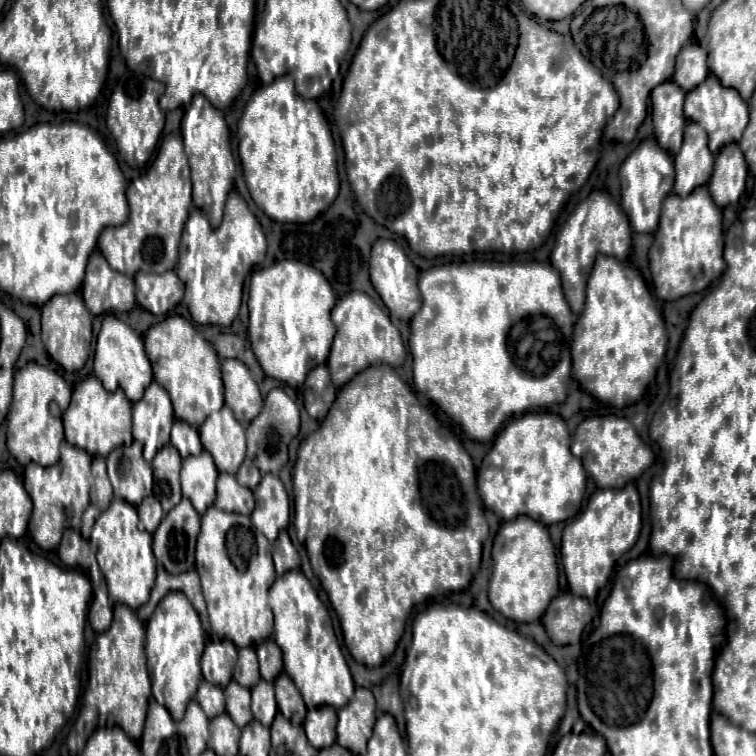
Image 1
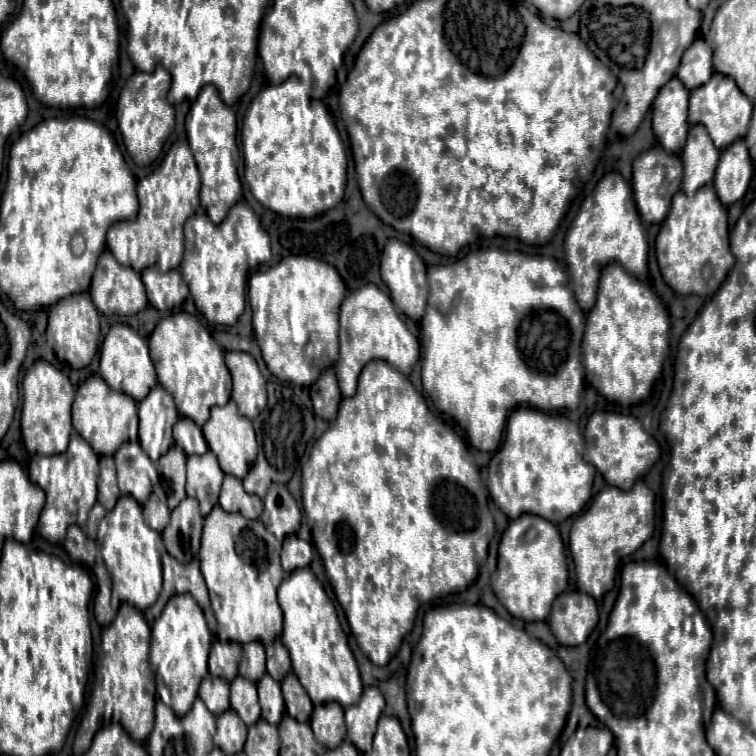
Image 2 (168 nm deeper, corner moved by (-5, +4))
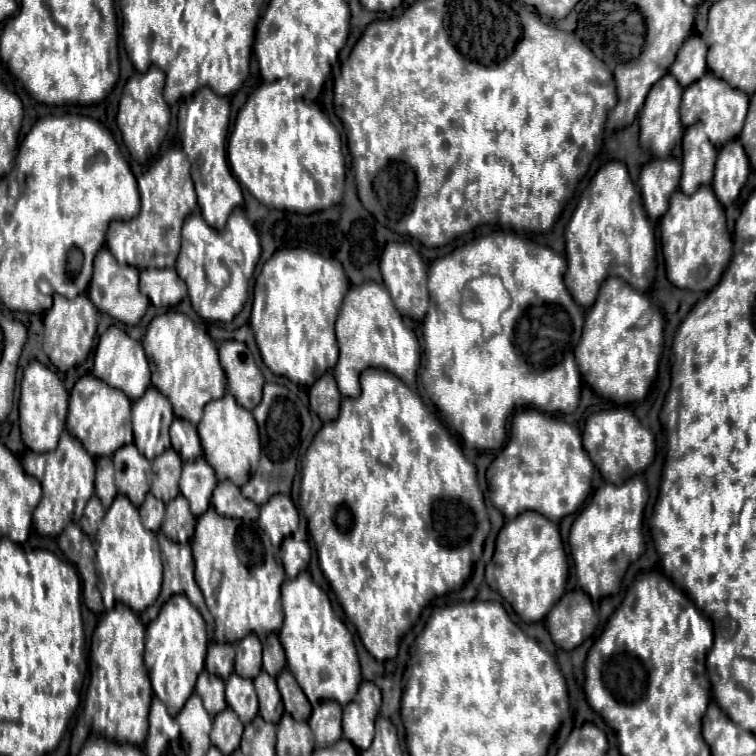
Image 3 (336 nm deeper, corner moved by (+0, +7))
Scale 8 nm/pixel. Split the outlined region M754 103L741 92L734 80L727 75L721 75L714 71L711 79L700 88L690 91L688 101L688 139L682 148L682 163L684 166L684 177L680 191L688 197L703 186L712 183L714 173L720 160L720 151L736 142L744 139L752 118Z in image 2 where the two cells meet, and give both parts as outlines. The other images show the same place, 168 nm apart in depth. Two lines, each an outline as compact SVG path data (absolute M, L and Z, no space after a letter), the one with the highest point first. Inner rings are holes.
M714 71L711 79L700 88L690 91L688 101L688 125L701 124L705 126L715 147L722 151L732 142L744 139L752 118L754 103L741 92L734 80L727 75Z
M690 125L681 157L684 177L680 191L688 197L693 197L700 188L712 183L720 160L720 151L715 147L705 126Z

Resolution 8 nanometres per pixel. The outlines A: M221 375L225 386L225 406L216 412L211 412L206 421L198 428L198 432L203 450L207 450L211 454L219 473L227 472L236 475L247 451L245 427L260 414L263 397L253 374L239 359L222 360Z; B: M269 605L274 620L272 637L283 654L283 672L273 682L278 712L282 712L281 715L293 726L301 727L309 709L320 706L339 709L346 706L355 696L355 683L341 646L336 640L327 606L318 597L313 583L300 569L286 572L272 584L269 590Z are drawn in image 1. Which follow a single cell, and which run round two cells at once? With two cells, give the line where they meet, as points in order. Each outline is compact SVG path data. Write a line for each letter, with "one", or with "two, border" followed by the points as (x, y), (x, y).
A: two, border (225, 406), (231, 410), (234, 417), (244, 427)
B: two, border (283, 670), (292, 681), (308, 709)

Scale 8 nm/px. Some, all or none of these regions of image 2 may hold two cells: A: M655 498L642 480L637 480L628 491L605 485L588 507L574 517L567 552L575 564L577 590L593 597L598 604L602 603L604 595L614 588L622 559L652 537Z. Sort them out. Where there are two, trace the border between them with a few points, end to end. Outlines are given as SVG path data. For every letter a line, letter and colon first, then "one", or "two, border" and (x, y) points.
A: one

